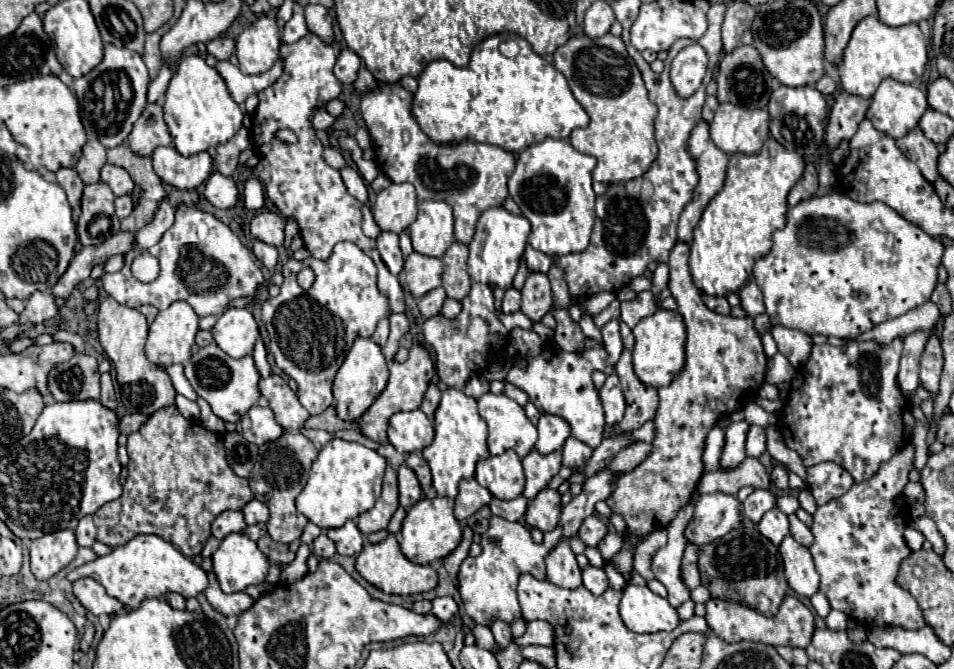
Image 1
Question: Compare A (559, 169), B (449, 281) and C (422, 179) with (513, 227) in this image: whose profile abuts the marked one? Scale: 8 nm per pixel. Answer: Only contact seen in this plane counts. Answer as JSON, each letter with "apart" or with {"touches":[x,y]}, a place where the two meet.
{"A":{"touches":[530,227]},"B":{"touches":[466,265]},"C":{"touches":[479,218]}}

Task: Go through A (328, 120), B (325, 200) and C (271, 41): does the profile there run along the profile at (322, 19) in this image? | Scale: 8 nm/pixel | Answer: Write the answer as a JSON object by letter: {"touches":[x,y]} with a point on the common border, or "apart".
{"A":"apart","B":{"touches":[319,38]},"C":"apart"}

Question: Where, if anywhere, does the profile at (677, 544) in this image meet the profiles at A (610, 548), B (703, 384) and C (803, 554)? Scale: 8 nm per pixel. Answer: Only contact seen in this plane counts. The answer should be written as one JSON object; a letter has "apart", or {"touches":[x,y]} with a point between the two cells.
{"A":"apart","B":{"touches":[680,509]},"C":"apart"}

